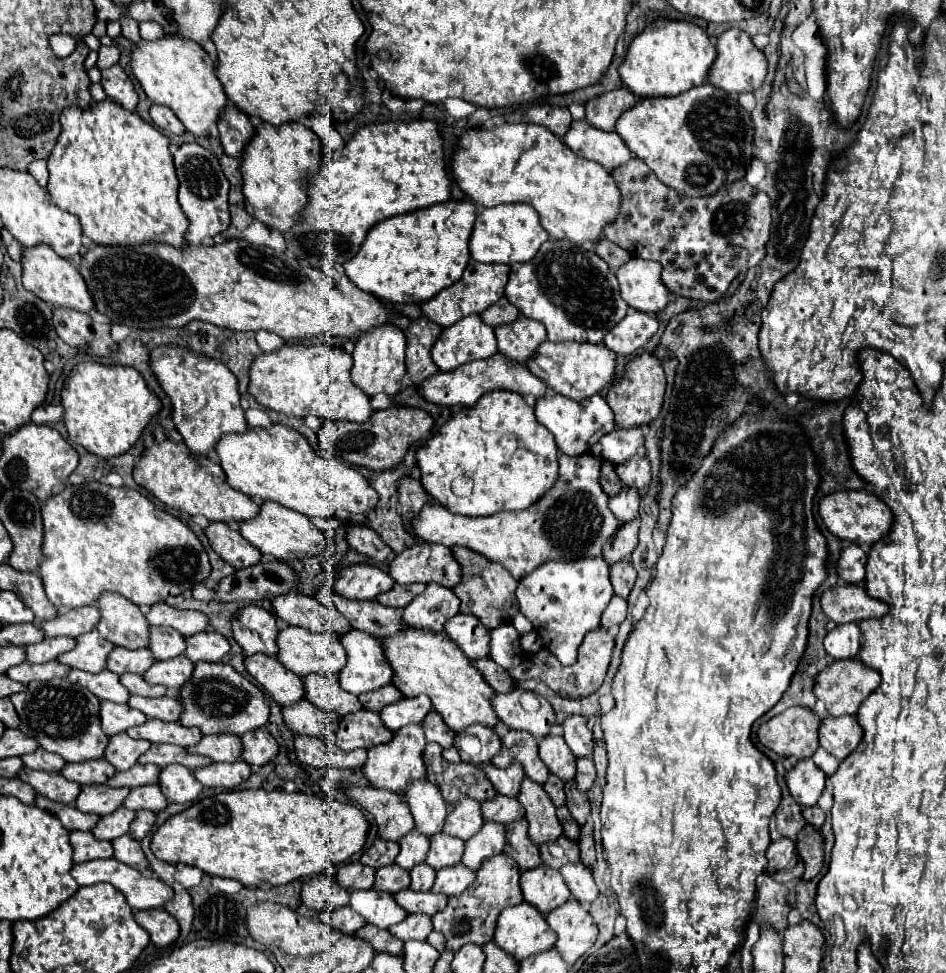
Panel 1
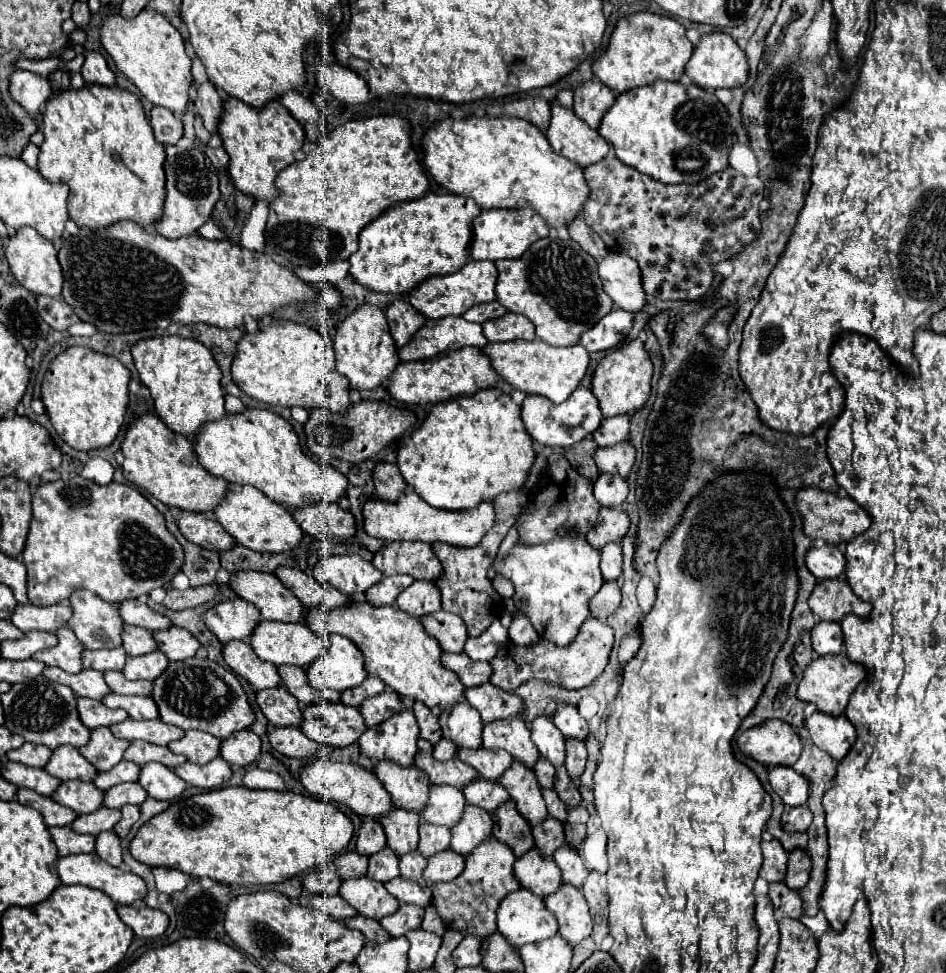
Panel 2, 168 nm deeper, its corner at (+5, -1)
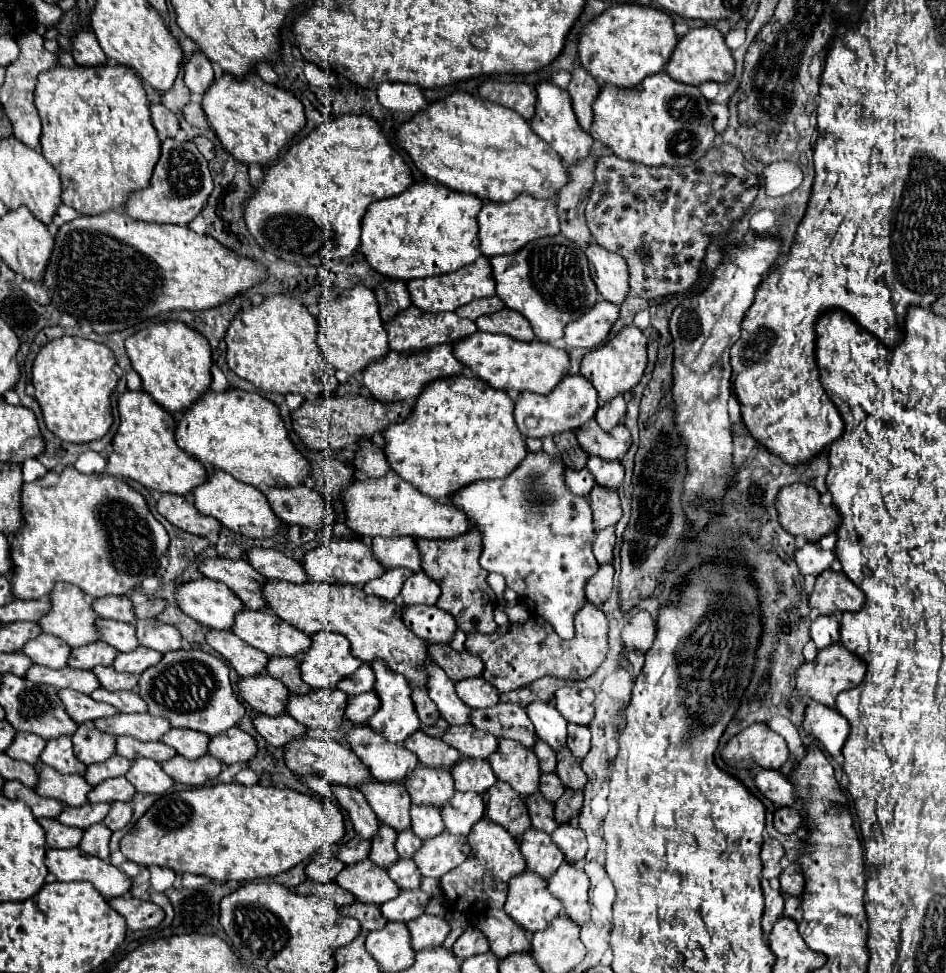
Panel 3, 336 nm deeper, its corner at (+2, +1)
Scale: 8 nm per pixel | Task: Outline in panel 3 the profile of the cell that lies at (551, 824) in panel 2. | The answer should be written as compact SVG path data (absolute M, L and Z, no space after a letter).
M540 793L528 797L526 805L528 805L530 817L532 817L532 827L540 829L540 831L544 831L548 835L554 833L554 829L558 827L556 819L554 819L554 805L548 803Z

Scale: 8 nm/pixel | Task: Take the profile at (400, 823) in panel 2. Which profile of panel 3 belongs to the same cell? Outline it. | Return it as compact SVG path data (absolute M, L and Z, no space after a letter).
M378 781L366 783L362 789L380 823L386 823L396 833L410 829L410 795L402 783L384 785Z

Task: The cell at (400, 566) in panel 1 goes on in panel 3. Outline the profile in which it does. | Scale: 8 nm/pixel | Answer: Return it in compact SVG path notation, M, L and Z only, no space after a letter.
M374 537L372 539L372 551L374 551L374 557L386 569L406 567L414 573L422 571L422 555L418 551L416 539L410 539L410 537L398 537L398 539Z

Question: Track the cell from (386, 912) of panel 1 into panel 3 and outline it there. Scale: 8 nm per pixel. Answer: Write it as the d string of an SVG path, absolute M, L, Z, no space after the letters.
M370 859L344 867L336 877L336 883L350 891L356 901L370 905L382 905L400 893L398 885L388 877L388 873L376 867Z

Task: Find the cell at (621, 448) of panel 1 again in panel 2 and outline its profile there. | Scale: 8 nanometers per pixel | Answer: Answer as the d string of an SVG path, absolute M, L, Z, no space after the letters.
M615 415L601 421L599 429L593 433L593 439L599 447L607 447L625 441L627 435L629 435L629 415Z

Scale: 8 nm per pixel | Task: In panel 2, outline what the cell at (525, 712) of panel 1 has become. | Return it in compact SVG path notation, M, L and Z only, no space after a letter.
M483 683L479 687L465 689L465 699L471 707L475 707L485 723L497 721L501 717L521 715L521 701L513 693L497 689L491 683Z

